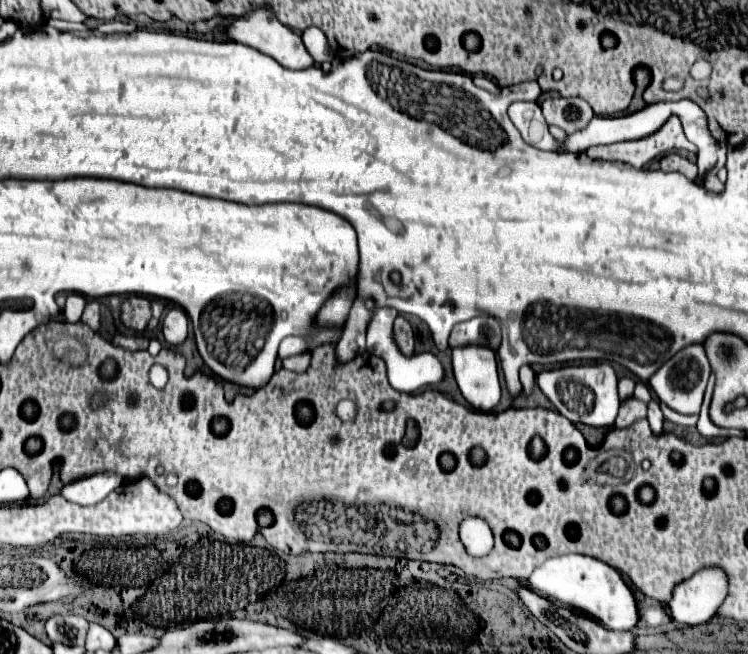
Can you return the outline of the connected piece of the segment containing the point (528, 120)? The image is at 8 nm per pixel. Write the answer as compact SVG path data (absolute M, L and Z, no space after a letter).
M513 102L509 106L509 118L515 124L515 128L521 132L523 140L529 142L531 146L537 146L539 150L555 150L555 152L565 146L565 142L559 142L549 134L547 122L537 102Z

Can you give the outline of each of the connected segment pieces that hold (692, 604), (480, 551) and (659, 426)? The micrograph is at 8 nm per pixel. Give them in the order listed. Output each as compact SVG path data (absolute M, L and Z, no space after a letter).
M719 566L697 570L693 578L679 582L669 600L671 618L697 626L709 622L729 594L729 576Z
M465 518L459 526L459 538L465 546L465 552L473 558L483 558L493 550L493 532L483 518Z
M651 400L647 408L649 408L647 420L649 420L649 426L651 426L653 434L663 434L663 422L665 422L665 418L663 418L663 412L661 412L659 404L655 400Z

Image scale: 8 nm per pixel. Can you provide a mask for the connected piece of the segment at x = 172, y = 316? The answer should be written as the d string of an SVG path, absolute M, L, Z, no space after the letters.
M171 308L163 320L163 336L169 346L179 346L187 340L189 320L183 308Z

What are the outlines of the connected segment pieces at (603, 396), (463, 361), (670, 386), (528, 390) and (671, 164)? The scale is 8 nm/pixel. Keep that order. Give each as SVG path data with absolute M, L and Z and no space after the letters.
M599 361L583 365L563 365L555 370L543 370L537 376L537 386L549 398L549 402L569 418L573 424L589 424L597 428L613 426L620 408L618 378L609 362Z
M489 346L453 348L453 370L463 398L479 412L491 412L501 396L495 352Z
M699 344L699 346L689 346L681 352L677 352L669 362L665 362L649 378L649 386L653 388L657 398L663 404L667 404L671 410L691 416L691 414L699 414L699 410L701 410L701 402L703 402L703 394L705 394L705 388L707 388L709 374L711 374L711 366L709 366L705 348Z
M523 366L521 372L519 372L519 378L521 378L521 384L523 384L523 390L525 394L533 394L533 388L535 388L535 372L531 370L531 366Z
M667 154L661 158L661 170L663 172L681 172L689 180L697 180L697 166L691 164L687 158L679 154Z

